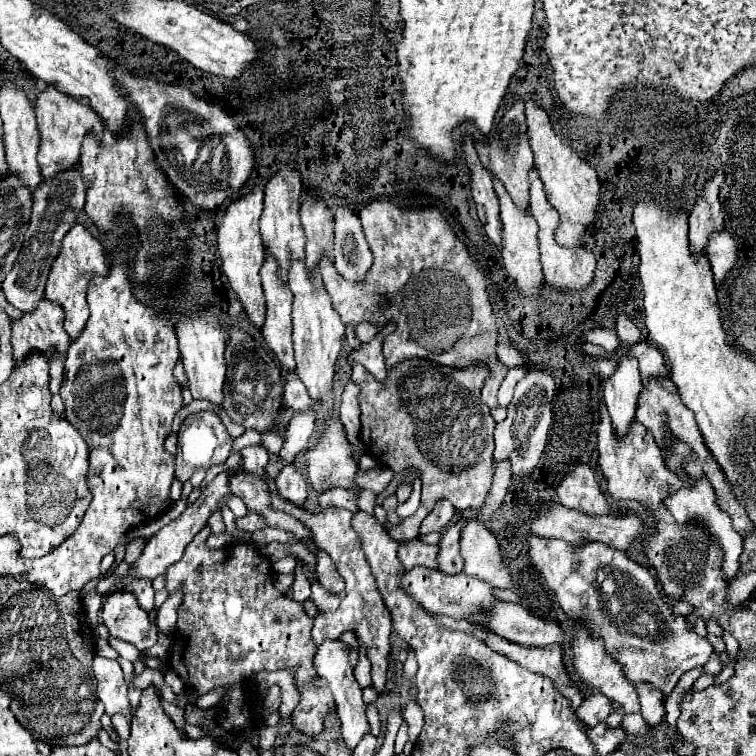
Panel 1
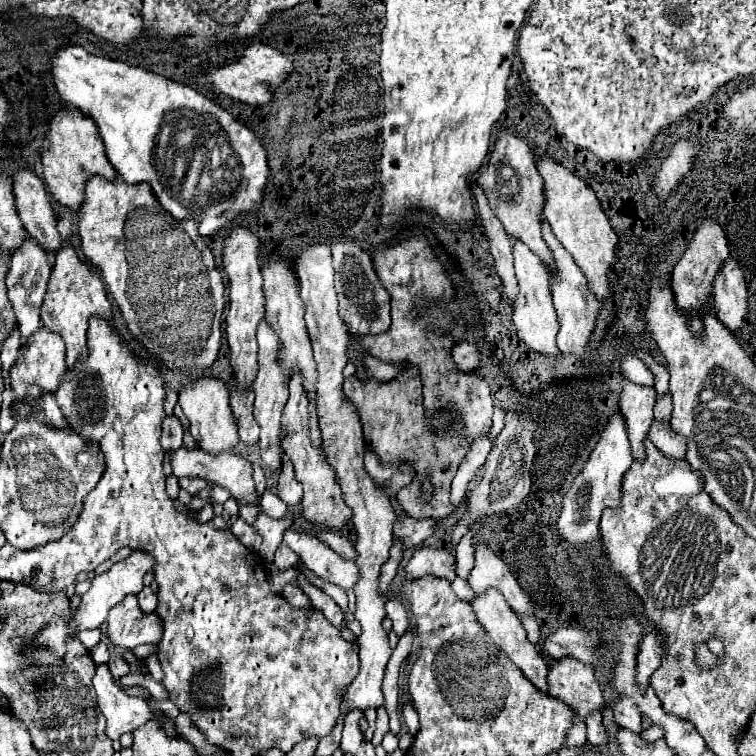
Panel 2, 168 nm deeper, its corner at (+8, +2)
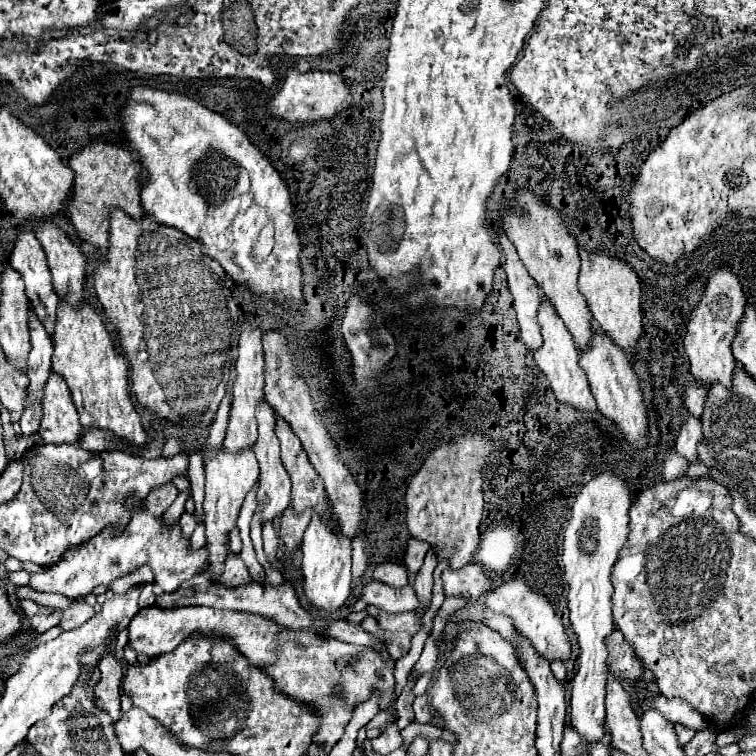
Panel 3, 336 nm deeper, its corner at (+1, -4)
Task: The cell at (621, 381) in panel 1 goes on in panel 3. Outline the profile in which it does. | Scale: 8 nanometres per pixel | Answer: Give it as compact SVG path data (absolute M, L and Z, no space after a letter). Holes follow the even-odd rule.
M605 471L593 477L577 495L573 505L573 517L565 529L565 581L569 585L567 607L571 627L577 635L581 655L579 671L573 679L571 695L571 727L579 731L587 743L595 743L603 735L605 723L605 687L609 679L607 647L605 637L613 633L615 623L611 615L611 569L617 561L617 553L623 549L629 533L629 507L631 491L621 477L615 477L611 471Z

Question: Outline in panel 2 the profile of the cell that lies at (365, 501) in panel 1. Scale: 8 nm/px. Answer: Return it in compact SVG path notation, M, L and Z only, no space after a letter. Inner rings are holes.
M294 371L294 377L290 379L290 399L286 403L284 417L282 417L282 423L284 423L282 427L286 433L282 447L286 457L294 465L296 479L304 485L302 517L318 527L340 529L352 517L352 509L344 505L344 493L340 493L340 485L336 485L336 473L332 473L332 465L328 465L328 455L324 445L316 447L312 445L312 439L308 437L308 417L310 417L310 397L308 397L308 391L304 389L304 377L300 371Z

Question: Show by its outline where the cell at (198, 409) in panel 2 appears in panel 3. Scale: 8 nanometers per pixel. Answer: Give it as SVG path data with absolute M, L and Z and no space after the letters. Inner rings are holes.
M221 447L215 459L205 461L205 477L205 537L211 559L211 577L219 577L219 571L223 571L223 563L229 553L229 533L237 527L237 517L245 495L257 483L259 465L251 449L241 453L227 453Z

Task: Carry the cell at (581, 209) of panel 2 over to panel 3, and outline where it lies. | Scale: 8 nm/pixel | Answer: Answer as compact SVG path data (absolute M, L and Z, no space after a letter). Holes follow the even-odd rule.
M579 251L581 253L581 273L579 273L579 291L587 299L587 305L597 321L599 329L609 335L609 339L621 347L627 355L637 351L639 337L643 335L643 317L641 317L641 283L637 273L623 261L605 257L599 253Z

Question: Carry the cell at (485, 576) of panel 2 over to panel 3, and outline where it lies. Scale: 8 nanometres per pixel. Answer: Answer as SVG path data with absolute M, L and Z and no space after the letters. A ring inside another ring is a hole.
M511 579L511 581L503 581L495 587L495 591L491 591L485 599L485 605L493 611L493 613L503 613L509 615L515 621L515 629L531 643L531 647L547 661L567 661L571 659L571 641L565 633L563 621L559 615L555 615L553 605L541 597L539 593L533 593L523 581Z

